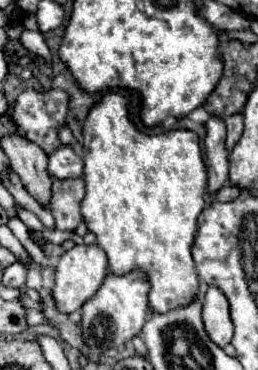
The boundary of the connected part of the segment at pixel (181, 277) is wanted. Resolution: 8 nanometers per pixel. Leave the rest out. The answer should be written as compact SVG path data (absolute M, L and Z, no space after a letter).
M123 92L103 94L91 108L83 122L83 148L85 148L85 198L83 218L87 228L97 236L97 244L107 252L109 270L125 274L133 268L147 272L151 290L151 310L167 312L183 306L199 292L199 276L191 256L193 240L197 234L197 218L205 208L205 194L209 184L207 166L203 162L199 136L191 130L169 130L157 136L141 132L129 118L131 100Z

